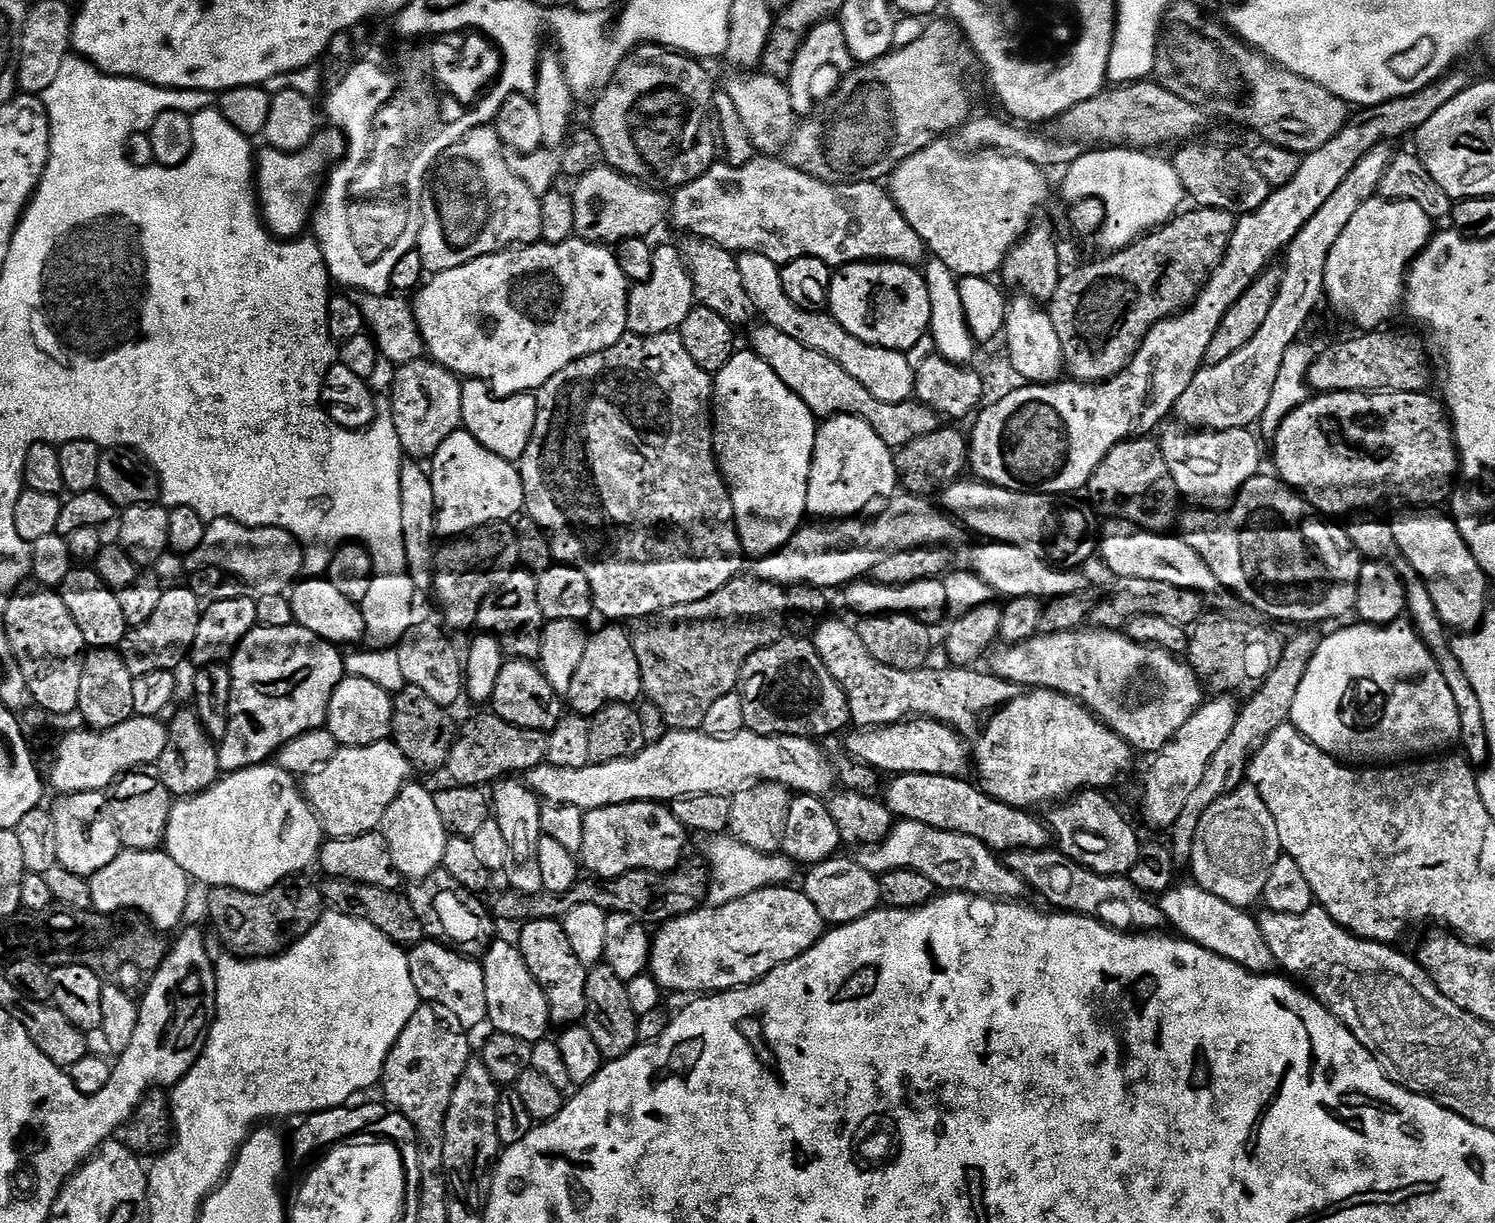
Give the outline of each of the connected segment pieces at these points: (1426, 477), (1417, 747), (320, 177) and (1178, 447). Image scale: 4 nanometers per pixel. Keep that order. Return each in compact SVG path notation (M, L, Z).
M1427 391L1422 392L1326 392L1316 394L1305 401L1304 404L1290 413L1281 422L1280 429L1277 430L1272 444L1272 460L1276 463L1275 475L1283 480L1293 492L1299 492L1317 513L1328 518L1340 518L1347 512L1352 512L1355 508L1364 508L1367 504L1372 504L1376 500L1376 488L1381 488L1384 492L1393 492L1396 496L1401 496L1404 500L1413 500L1420 506L1436 506L1449 499L1454 491L1454 485L1458 480L1460 472L1460 453L1456 449L1456 437L1452 431L1452 421L1446 411L1445 405L1439 399L1428 396Z
M1356 622L1353 628L1340 628L1337 632L1325 635L1318 646L1318 654L1314 654L1314 662L1310 662L1310 670L1306 670L1306 678L1302 678L1302 686L1298 686L1298 695L1294 697L1294 710L1291 721L1293 726L1309 740L1318 750L1334 757L1349 766L1384 766L1391 756L1396 758L1412 758L1415 752L1432 754L1435 748L1448 748L1455 745L1460 738L1460 722L1458 706L1454 703L1454 694L1450 694L1450 686L1446 686L1446 678L1442 678L1442 670L1438 670L1438 662L1430 654L1430 650L1420 641L1416 629L1408 622L1397 622L1377 626Z
M328 126L325 132L324 129L317 131L316 137L297 152L283 152L270 147L263 151L254 164L254 183L264 226L282 240L299 237L313 219L314 209L332 169L344 158L344 133L335 126Z
M1165 427L1164 437L1159 437L1158 443L1166 458L1166 466L1170 466L1170 474L1174 474L1174 482L1181 497L1209 500L1212 503L1209 505L1220 506L1223 505L1220 504L1223 500L1231 501L1240 489L1246 486L1246 482L1250 482L1250 478L1254 478L1261 471L1260 444L1256 441L1255 431L1235 428L1221 432L1211 430L1187 432L1183 427L1175 427Z

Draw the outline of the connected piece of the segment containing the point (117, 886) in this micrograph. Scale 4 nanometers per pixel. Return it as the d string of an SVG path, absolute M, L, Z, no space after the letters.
M121 851L110 866L102 866L90 877L90 894L95 911L115 914L135 910L161 934L168 934L171 928L181 927L180 919L188 908L188 884L190 878L168 856L167 851L154 852Z

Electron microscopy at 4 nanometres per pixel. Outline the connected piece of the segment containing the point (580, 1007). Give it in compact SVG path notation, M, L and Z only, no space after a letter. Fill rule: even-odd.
M530 920L523 925L518 939L518 947L530 974L534 974L534 982L542 990L542 994L548 1003L548 1018L553 1025L571 1026L581 1023L586 1014L586 978L588 968L574 955L574 949L570 946L570 938L566 938L566 930L560 920Z

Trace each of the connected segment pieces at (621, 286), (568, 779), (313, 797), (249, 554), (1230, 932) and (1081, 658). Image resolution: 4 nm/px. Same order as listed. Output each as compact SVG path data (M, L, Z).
M573 238L561 244L537 242L527 246L507 248L506 251L496 252L493 256L474 258L462 266L454 266L454 270L435 273L415 293L417 296L416 300L414 299L414 311L416 325L420 328L420 337L424 339L427 355L435 363L449 368L461 378L484 381L495 396L515 396L517 392L539 390L547 380L554 378L554 374L558 374L558 370L566 370L566 366L570 366L574 361L617 344L628 332L626 314L628 313L629 291L630 282L622 274L622 266L618 266L615 251L611 247L603 244L590 244L586 240Z
M669 730L656 744L649 744L636 756L622 758L605 764L587 764L584 768L554 766L550 763L539 764L526 774L526 783L531 792L535 792L541 801L562 806L582 808L585 812L602 806L618 806L639 800L653 802L671 802L681 800L683 796L694 794L718 794L731 797L741 788L762 780L778 782L792 789L793 793L805 796L827 797L837 787L838 773L833 761L824 757L815 739L807 736L759 736L747 730L734 734L730 738L710 738L703 730L681 732Z
M387 739L374 742L373 745L341 747L334 754L334 758L326 762L326 766L303 777L302 791L308 805L315 810L317 818L320 819L320 827L323 828L325 837L341 840L377 831L390 802L398 798L401 790L413 779L412 775L414 769L406 754L402 754L402 750L398 750L398 746L392 743L391 739Z
M230 518L207 521L207 526L202 546L186 557L189 573L197 572L204 566L218 566L229 577L252 586L252 583L260 584L263 580L295 581L304 572L304 549L294 534L286 530L274 526L251 528Z
M1195 882L1177 883L1159 897L1158 903L1165 921L1173 924L1185 940L1202 946L1238 966L1257 974L1268 974L1277 967L1274 954L1262 938L1260 921L1255 915L1251 916L1248 908L1239 908L1222 898L1218 894L1210 894L1210 890L1202 890Z
M1088 626L1083 630L1062 634L1037 634L1026 642L1003 650L1005 652L997 651L991 657L991 671L1001 680L1007 680L1010 684L1024 684L1028 688L1049 688L1066 694L1071 700L1084 705L1103 724L1113 728L1137 753L1156 754L1163 750L1206 700L1205 689L1197 680L1192 667L1183 659L1155 648L1152 644L1140 644L1120 630Z

